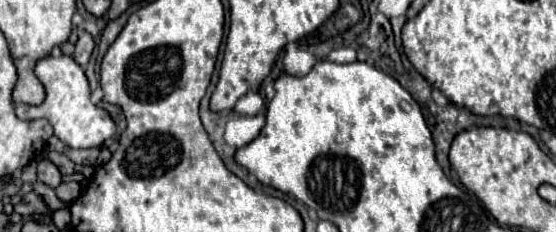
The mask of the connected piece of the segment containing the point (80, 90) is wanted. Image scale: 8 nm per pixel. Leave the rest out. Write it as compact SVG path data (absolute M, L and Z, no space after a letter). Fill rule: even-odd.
M47 56L45 60L39 60L35 66L35 76L39 82L45 86L47 98L41 106L27 106L19 104L17 116L21 120L35 120L35 118L45 118L55 130L55 136L69 148L95 148L109 140L115 134L115 122L111 120L109 112L95 106L91 98L91 88L87 82L87 76L83 68L69 56Z

